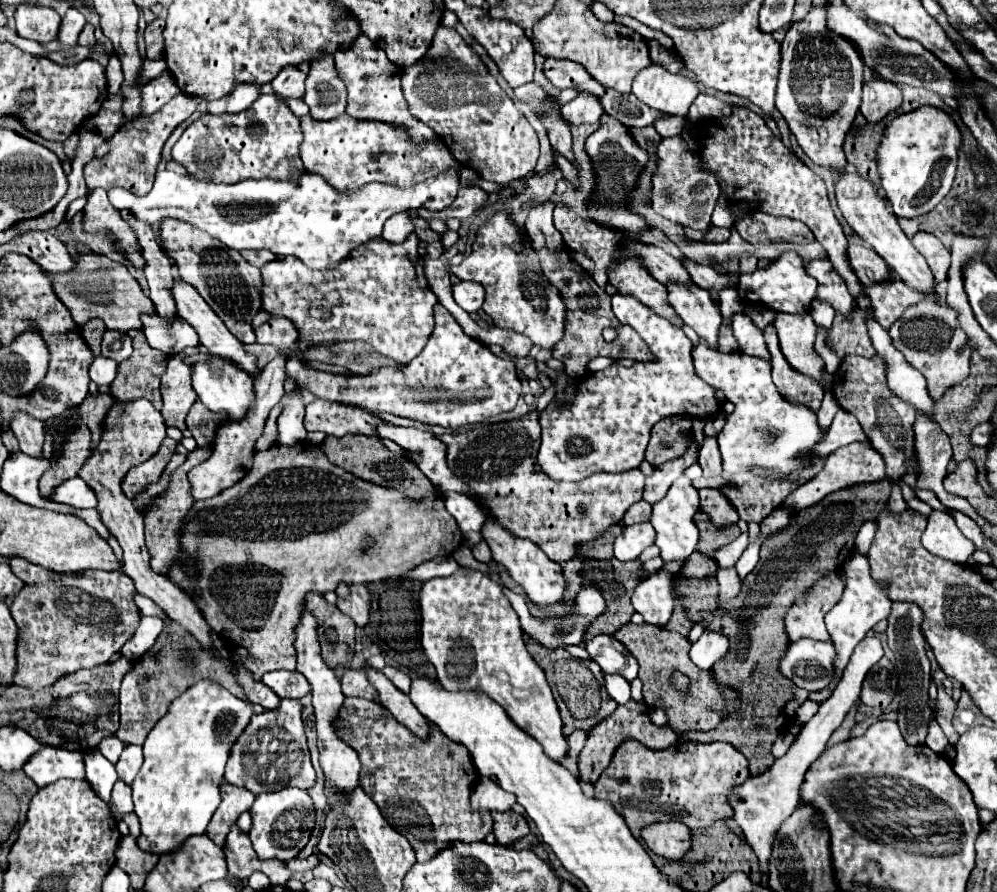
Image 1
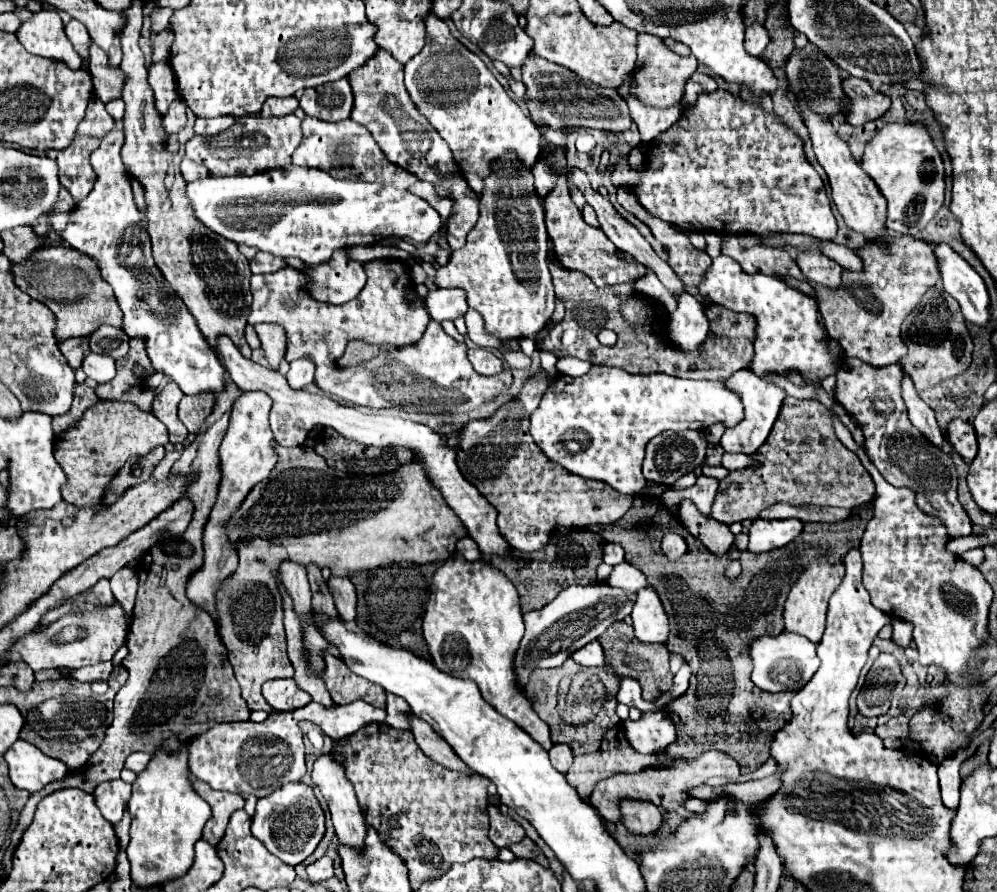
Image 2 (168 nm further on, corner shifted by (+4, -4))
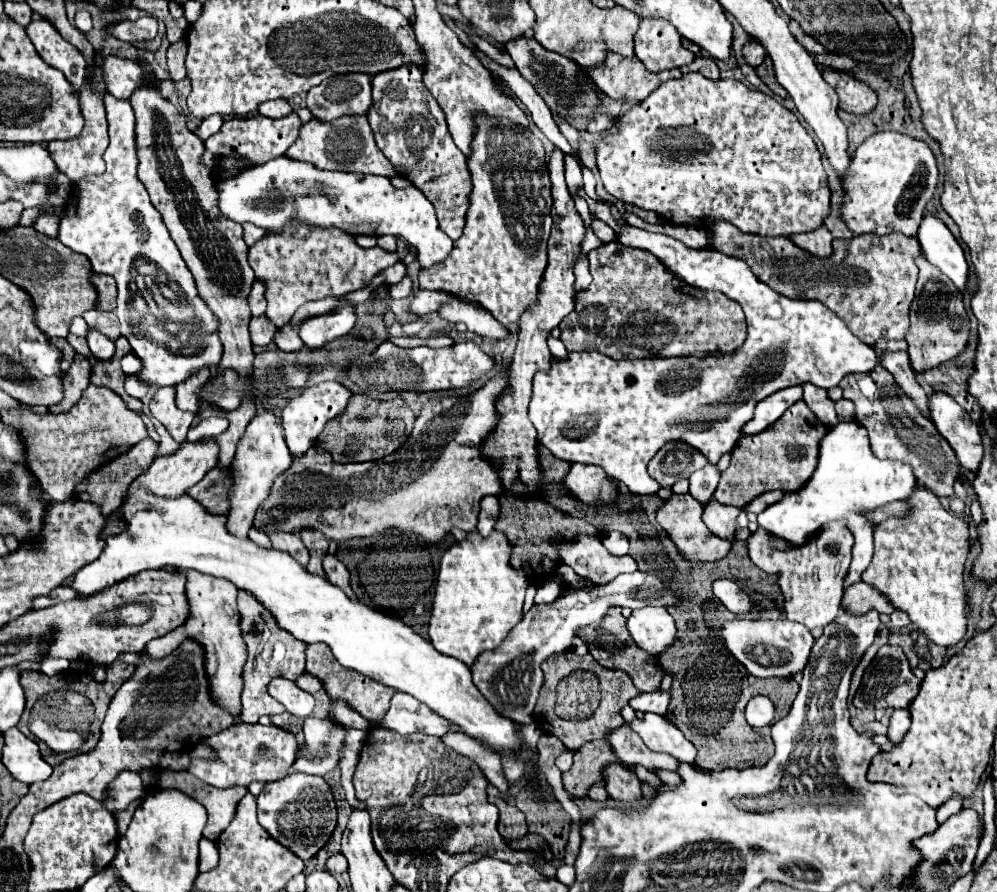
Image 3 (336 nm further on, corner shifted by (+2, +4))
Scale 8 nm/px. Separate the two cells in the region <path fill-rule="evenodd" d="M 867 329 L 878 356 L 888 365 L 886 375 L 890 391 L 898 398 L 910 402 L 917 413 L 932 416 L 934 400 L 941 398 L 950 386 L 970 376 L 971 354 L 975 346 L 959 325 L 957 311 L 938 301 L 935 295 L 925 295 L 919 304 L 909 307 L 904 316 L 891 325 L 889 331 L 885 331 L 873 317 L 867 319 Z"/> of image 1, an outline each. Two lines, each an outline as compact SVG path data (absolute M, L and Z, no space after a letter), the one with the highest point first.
M925 295L919 304L909 307L904 316L891 325L888 333L906 363L925 378L927 392L933 401L941 398L950 386L970 376L971 354L975 346L959 325L957 311L938 301L935 295Z
M873 317L867 319L867 329L878 356L888 365L886 375L890 391L910 402L917 413L932 416L934 401L927 392L926 380L921 372L906 363L904 355L893 346L888 331Z

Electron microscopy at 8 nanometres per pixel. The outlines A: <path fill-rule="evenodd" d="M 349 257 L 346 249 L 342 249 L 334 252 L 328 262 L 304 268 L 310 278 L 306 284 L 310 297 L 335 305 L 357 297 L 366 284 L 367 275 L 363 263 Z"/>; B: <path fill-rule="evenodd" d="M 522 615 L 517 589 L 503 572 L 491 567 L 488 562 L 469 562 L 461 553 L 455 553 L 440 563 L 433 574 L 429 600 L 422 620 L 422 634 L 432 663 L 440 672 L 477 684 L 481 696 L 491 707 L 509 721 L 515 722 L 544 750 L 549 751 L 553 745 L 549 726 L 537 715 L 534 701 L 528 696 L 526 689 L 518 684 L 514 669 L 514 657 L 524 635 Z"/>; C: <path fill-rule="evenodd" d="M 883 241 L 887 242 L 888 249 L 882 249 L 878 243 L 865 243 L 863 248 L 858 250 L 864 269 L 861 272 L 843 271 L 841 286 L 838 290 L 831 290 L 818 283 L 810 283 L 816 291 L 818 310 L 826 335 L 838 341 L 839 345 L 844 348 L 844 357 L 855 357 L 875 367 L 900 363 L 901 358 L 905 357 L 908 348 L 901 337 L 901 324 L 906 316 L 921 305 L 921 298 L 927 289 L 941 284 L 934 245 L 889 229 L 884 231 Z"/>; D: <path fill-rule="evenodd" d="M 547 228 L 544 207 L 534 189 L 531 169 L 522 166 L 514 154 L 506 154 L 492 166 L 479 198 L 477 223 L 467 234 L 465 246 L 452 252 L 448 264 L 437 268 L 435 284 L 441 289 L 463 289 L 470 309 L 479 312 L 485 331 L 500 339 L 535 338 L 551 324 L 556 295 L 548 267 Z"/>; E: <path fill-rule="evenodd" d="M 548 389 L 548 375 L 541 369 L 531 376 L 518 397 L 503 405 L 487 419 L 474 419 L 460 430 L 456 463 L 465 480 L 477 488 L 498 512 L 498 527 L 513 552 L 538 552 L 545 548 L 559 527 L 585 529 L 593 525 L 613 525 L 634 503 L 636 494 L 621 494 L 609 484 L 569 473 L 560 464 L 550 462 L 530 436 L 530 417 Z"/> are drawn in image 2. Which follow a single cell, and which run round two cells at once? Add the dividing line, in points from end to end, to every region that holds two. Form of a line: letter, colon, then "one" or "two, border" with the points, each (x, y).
A: one
B: one
C: one
D: one
E: one

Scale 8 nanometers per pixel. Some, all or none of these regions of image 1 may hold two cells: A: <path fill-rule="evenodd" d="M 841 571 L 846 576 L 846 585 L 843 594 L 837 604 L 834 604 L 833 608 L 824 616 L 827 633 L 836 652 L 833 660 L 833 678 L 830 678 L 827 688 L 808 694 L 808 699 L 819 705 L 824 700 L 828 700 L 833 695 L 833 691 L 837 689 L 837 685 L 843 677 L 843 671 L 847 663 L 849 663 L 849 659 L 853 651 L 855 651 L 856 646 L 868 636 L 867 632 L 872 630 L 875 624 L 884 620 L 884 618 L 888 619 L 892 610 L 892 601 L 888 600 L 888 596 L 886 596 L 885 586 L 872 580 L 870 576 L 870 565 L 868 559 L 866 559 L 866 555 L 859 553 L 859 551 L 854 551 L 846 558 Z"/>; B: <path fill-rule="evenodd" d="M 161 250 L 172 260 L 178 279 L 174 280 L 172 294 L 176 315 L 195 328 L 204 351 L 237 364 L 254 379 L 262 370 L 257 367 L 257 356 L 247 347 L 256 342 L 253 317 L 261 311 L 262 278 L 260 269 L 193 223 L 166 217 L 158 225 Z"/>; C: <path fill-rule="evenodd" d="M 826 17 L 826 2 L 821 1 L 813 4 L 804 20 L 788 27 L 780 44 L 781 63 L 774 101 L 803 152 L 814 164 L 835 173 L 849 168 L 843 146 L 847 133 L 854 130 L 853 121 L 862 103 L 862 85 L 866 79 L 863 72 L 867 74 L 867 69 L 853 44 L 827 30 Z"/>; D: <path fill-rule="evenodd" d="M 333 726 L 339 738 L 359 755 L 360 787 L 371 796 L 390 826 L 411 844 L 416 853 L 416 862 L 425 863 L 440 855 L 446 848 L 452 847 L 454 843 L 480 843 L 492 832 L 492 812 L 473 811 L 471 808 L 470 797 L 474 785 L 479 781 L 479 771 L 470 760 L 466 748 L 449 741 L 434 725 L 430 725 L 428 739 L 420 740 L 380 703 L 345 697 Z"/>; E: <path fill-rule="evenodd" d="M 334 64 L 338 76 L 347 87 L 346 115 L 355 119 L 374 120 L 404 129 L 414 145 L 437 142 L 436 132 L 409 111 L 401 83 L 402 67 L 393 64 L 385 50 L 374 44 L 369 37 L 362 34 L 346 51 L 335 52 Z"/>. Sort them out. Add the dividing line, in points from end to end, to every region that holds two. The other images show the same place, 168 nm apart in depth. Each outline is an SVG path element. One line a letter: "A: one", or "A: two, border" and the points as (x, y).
A: one
B: two, border (178, 279), (188, 283), (202, 297), (221, 322), (247, 346)
C: one
D: one
E: one

